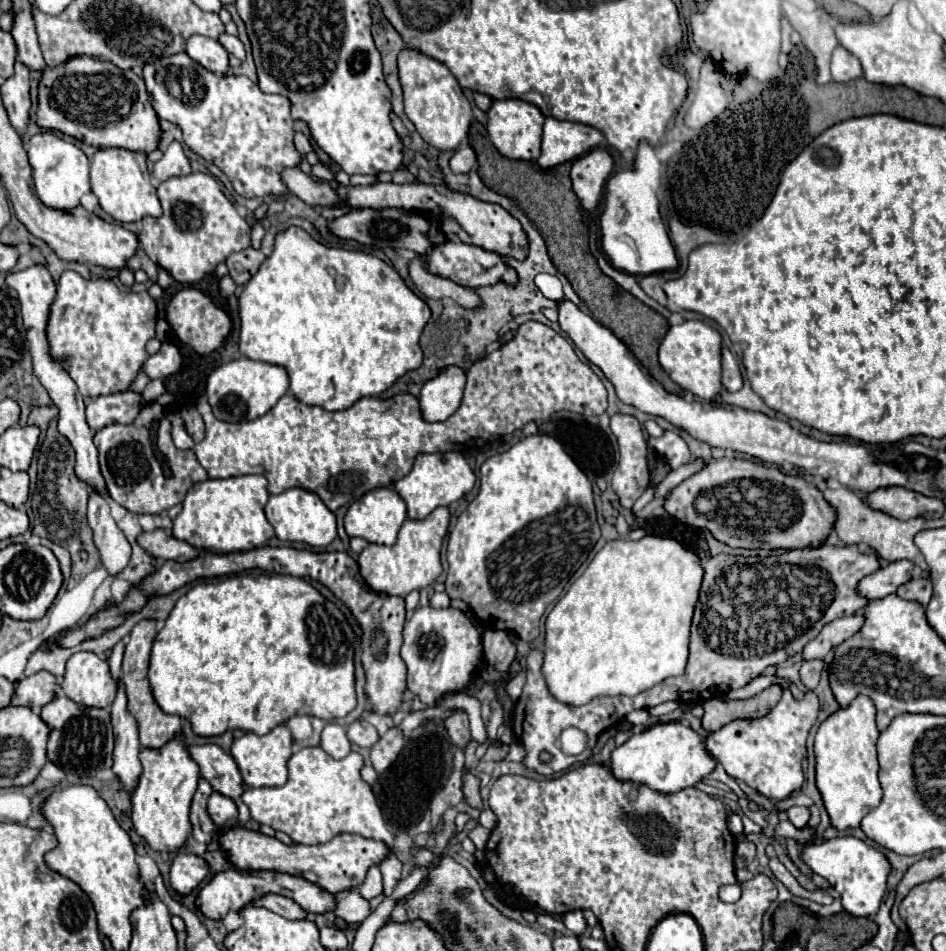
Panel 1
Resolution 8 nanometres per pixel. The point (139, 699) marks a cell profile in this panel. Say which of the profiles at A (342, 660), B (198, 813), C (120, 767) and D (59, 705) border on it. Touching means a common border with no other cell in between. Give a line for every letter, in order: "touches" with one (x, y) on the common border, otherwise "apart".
A: touches (151, 684)
B: apart
C: touches (130, 713)
D: apart

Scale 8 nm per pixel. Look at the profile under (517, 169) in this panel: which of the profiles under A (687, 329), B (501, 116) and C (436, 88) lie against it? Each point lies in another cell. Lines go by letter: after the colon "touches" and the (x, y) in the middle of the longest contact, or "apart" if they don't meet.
A: touches (661, 364)
B: touches (501, 153)
C: touches (468, 129)

